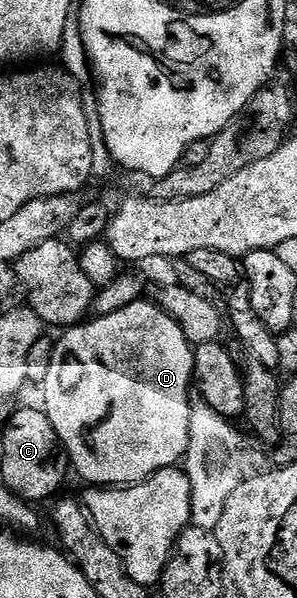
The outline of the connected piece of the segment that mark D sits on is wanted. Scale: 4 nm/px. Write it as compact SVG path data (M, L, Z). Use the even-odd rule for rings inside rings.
M140 301L121 309L117 313L100 315L90 321L84 321L74 327L68 327L58 336L55 353L52 359L49 379L41 387L43 393L42 406L45 408L49 421L53 421L53 429L57 429L59 440L67 451L70 466L84 479L87 485L113 487L116 485L134 485L142 483L150 475L156 475L161 469L174 467L187 454L189 445L189 419L191 417L191 397L193 394L193 376L195 374L195 352L185 337L181 325L160 309L158 302Z

